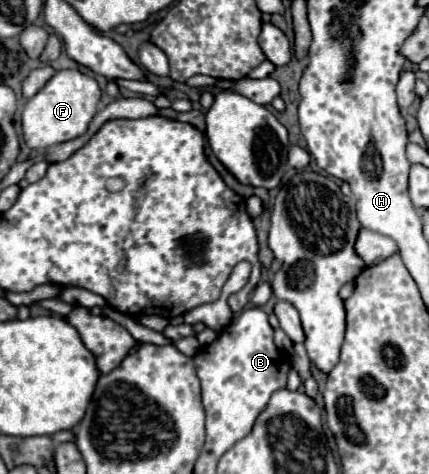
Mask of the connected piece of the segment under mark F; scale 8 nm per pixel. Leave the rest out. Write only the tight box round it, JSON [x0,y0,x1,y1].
[21,69,101,149]

